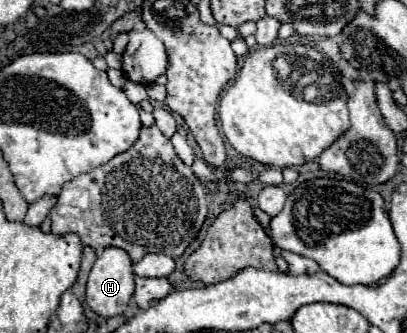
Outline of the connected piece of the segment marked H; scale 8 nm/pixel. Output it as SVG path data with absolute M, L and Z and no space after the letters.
M105 247L97 255L97 261L93 263L93 269L87 279L87 305L101 317L115 317L115 315L125 313L135 289L133 279L135 279L133 261L129 253L119 247Z

